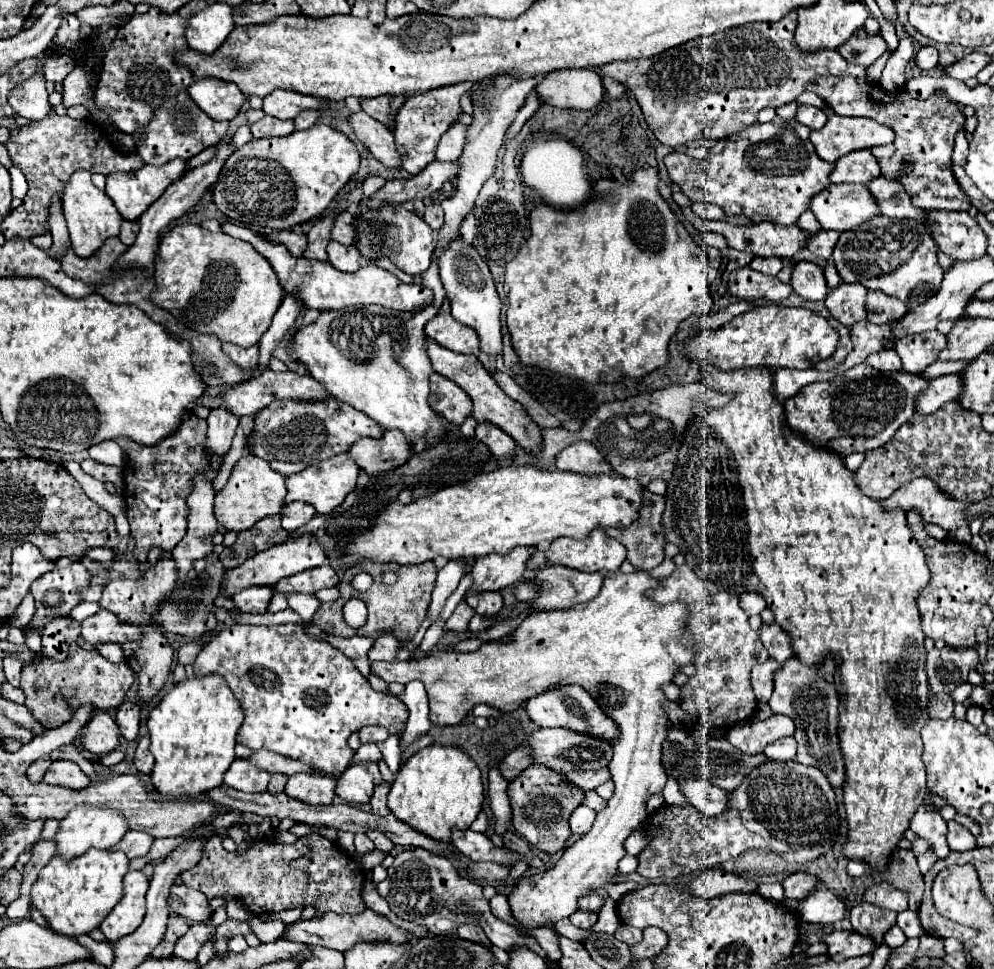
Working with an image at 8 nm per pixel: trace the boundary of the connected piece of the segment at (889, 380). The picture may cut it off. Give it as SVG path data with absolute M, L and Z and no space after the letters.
M858 364L842 374L836 374L830 380L812 382L798 394L790 396L784 402L786 420L790 422L790 426L794 426L794 430L806 434L806 438L810 438L810 442L814 442L816 446L828 446L830 450L838 450L842 456L848 456L852 452L868 452L884 446L894 436L894 432L916 414L916 398L922 394L922 390L928 388L928 384L930 382L920 374L910 374L906 370L882 372L866 364Z

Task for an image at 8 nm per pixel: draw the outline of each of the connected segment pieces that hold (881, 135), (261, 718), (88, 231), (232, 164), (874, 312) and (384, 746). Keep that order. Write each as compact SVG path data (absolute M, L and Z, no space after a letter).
M830 116L822 130L812 130L810 142L818 156L826 162L836 162L840 156L852 150L864 150L880 144L890 144L894 132L874 120Z
M234 624L214 636L194 660L194 674L202 676L218 672L226 678L234 696L240 700L244 710L244 724L238 730L236 740L252 750L272 750L282 756L300 760L324 774L342 774L354 760L354 750L348 746L348 738L354 730L370 724L382 724L390 734L402 734L408 718L408 708L402 700L390 694L374 692L366 678L356 670L350 658L328 642L310 638L304 634L304 626L282 624L282 626L252 626Z
M76 170L70 180L64 186L64 196L62 196L62 206L64 206L64 218L68 222L68 232L70 232L70 242L72 250L76 254L94 254L98 246L110 236L118 236L122 216L114 202L108 198L108 194L100 188L96 188L90 180L90 172L86 170Z
M314 124L308 130L300 132L296 130L282 138L252 140L226 160L220 178L214 186L214 204L222 214L226 214L236 222L248 222L272 230L292 230L296 224L320 216L336 198L336 194L358 172L358 166L360 166L360 152L356 144L344 132L334 130L326 124Z
M868 290L866 310L868 310L868 320L874 324L884 324L892 318L902 318L908 312L904 302L884 294L882 290Z
M397 734L390 735L387 740L377 744L382 752L384 761L387 763L390 771L396 774L401 762L400 738Z

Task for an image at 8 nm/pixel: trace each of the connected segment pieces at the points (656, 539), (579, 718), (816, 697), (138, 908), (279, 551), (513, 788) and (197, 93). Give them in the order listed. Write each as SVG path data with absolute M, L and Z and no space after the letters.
M644 492L644 504L646 506L642 506L638 522L634 522L626 530L610 528L606 532L618 538L618 542L626 546L628 560L632 566L638 566L640 570L652 570L664 560L666 540L662 538L662 526L660 526L664 496Z
M554 686L550 690L544 690L532 696L530 700L526 700L526 710L530 720L542 728L562 726L562 728L594 734L596 738L606 738L606 740L618 738L618 728L614 726L614 722L610 722L610 718L602 714L600 706L592 700L592 696L582 686Z
M826 656L816 666L804 664L800 658L790 658L774 674L774 692L770 698L770 708L774 714L786 714L796 724L796 742L798 742L798 762L822 770L830 786L844 788L846 766L838 740L838 706L840 694L836 688L838 664L834 658Z
M128 872L124 876L124 896L100 924L100 930L110 942L120 940L122 936L134 932L140 926L146 912L144 904L146 890L148 890L146 874Z
M302 534L302 536L290 536L288 542L272 546L264 552L258 552L256 556L248 558L242 566L228 570L228 584L224 594L230 598L230 594L236 594L238 590L244 590L246 586L274 586L280 578L286 578L290 574L314 568L314 566L322 566L328 564L328 556L324 546L318 542L318 538L314 538L314 534Z
M532 764L524 772L520 772L508 786L508 798L514 814L512 826L522 838L532 844L532 848L544 854L556 854L564 850L564 844L572 834L568 828L568 818L580 804L584 804L584 796L586 792L568 782L566 774L554 772L548 766Z
M210 76L194 80L188 94L214 120L232 120L244 102L244 94L236 84Z

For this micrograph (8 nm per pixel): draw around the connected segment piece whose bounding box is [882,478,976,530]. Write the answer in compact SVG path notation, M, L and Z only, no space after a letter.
M914 478L902 484L888 500L882 502L882 506L888 510L918 510L924 522L934 522L944 530L956 530L960 526L970 526L974 518L968 516L968 510L976 506L976 502L952 498L948 492L942 492L938 482L932 478Z

